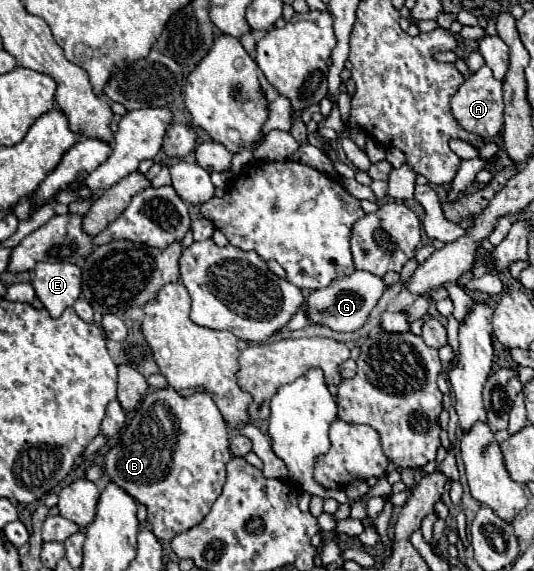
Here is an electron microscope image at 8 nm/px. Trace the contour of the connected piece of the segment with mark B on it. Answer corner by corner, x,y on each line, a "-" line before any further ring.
168,386
162,390
152,390
142,400
132,422
122,432
120,442
106,454
102,470
110,482
118,484
128,496
146,506
154,536
158,540
172,540
176,534
200,524
220,496
226,480
226,464
232,458
228,440
230,432
218,406
208,394
196,392
190,398
182,398
174,388

